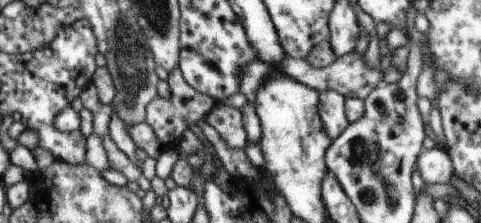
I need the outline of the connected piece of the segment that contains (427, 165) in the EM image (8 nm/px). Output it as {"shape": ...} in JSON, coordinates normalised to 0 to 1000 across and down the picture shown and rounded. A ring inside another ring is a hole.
{"shape":[[[921,659],[881,673],[869,700],[865,762],[888,821],[938,821],[946,758],[940,709]]]}

